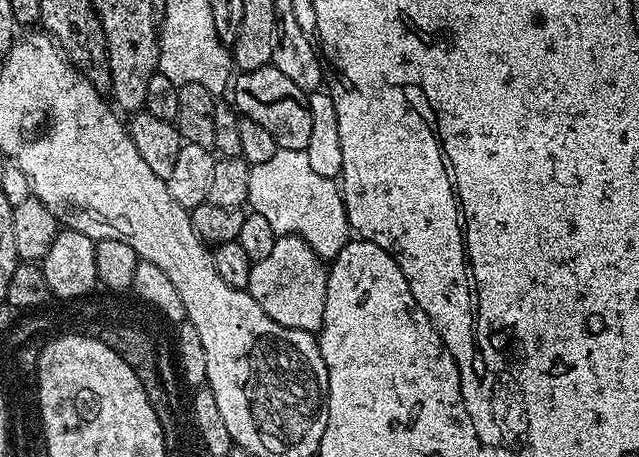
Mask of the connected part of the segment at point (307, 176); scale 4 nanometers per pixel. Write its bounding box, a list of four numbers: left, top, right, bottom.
[247,148,351,259]

